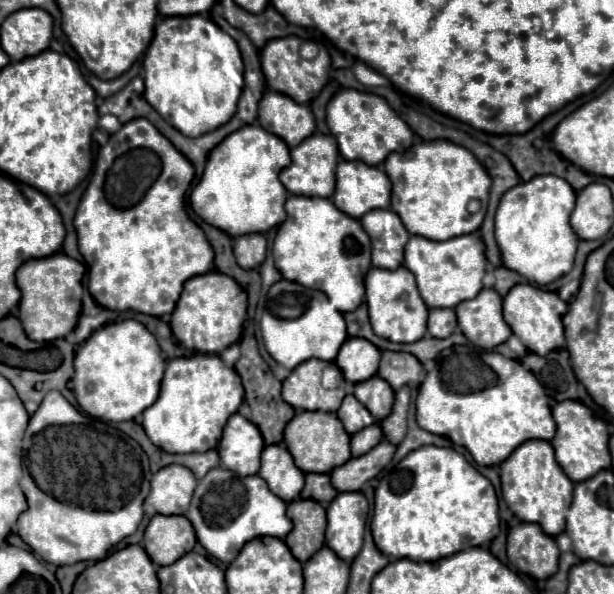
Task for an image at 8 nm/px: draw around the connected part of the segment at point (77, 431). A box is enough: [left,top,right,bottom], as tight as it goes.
[17,391,151,565]

